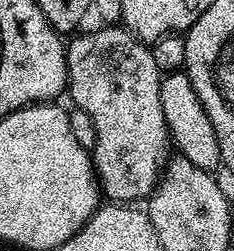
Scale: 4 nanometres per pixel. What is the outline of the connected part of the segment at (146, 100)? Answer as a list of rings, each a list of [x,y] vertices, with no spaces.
[[[122,24],[107,25],[92,33],[80,32],[66,42],[67,87],[71,93],[71,105],[85,111],[93,119],[93,131],[97,131],[97,143],[93,150],[95,175],[99,178],[102,196],[111,203],[139,203],[150,197],[167,168],[173,144],[167,130],[165,115],[161,109],[161,74],[151,54],[151,45],[140,41]]]

